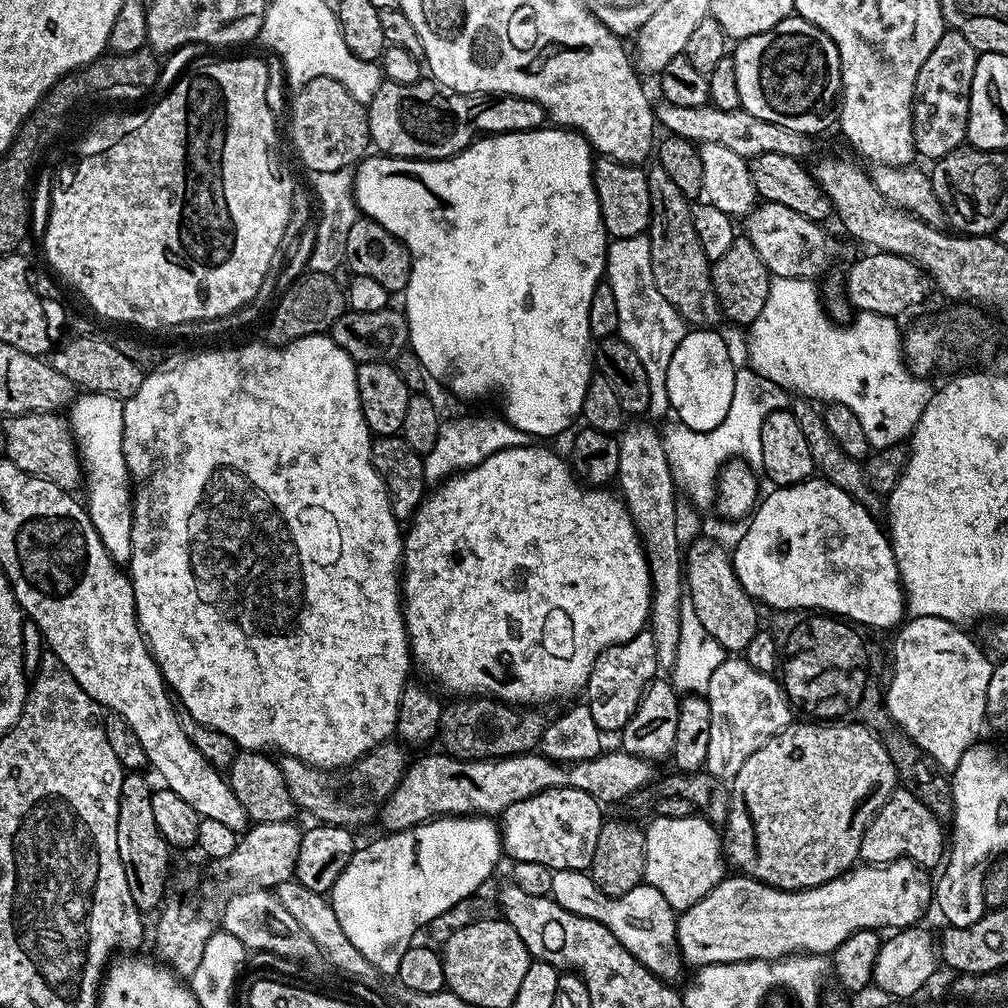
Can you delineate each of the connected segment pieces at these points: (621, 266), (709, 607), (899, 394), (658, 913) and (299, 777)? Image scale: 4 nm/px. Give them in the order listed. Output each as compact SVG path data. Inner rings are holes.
M647 235L634 238L612 240L608 245L608 253L605 256L605 277L611 289L614 290L614 298L618 307L616 332L636 352L649 380L649 406L647 417L654 422L659 422L671 411L669 394L666 390L666 370L669 369L670 358L674 350L681 344L682 338L688 331L688 324L676 307L670 306L666 298L658 293L653 284L652 247Z
M702 536L687 549L684 566L688 594L692 597L696 614L708 634L727 652L743 652L754 634L760 631L756 610L758 606L739 582L731 553L708 539L708 536Z
M780 276L769 283L766 306L762 306L762 314L747 329L748 360L757 372L753 373L760 378L769 376L776 384L782 383L785 376L794 387L828 400L824 402L846 406L862 422L869 449L903 445L915 430L918 418L922 418L934 388L925 377L912 371L904 355L902 331L896 325L899 323L890 316L860 312L853 324L843 328L843 323L834 322L826 311L825 301L820 301L820 292L812 284L811 279Z
M569 868L559 869L554 876L554 898L558 906L570 910L570 914L578 914L582 918L590 918L594 922L602 922L646 970L665 982L675 981L675 976L682 967L682 957L678 938L676 937L676 922L678 912L663 896L662 891L653 884L639 884L621 896L607 896L598 890L587 871L575 872Z
M385 742L346 768L316 768L285 755L279 757L278 765L297 809L304 811L305 808L313 816L313 821L321 824L336 824L340 828L356 830L359 824L366 823L372 815L373 819L383 809L390 794L394 794L400 779L410 767L406 753L404 744Z

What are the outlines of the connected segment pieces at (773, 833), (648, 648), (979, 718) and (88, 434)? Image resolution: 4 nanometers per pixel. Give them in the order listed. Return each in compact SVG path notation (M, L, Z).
M793 722L780 731L777 736L770 737L746 762L742 762L742 770L730 781L730 795L728 797L728 820L722 826L722 852L727 863L732 864L737 873L753 876L764 884L771 884L774 888L785 890L799 890L813 888L819 884L830 882L834 878L843 876L860 860L862 834L868 828L868 823L876 816L876 811L890 799L898 787L896 767L886 750L886 746L876 733L862 724L851 722Z
M649 630L639 632L626 643L616 644L605 653L601 653L588 676L586 689L586 705L597 728L606 734L623 730L633 718L642 694L657 677L659 670L656 644Z
M914 616L899 625L896 649L890 656L896 659L892 668L892 681L886 684L886 703L892 721L919 746L946 773L952 774L966 750L977 743L980 727L985 727L986 690L994 667L989 653L975 639L967 636L965 629L946 618Z
M84 392L71 405L72 420L70 429L78 445L83 471L86 473L86 488L88 484L88 500L86 507L88 517L96 527L98 538L104 549L110 554L110 558L116 564L127 565L132 558L132 475L128 472L126 458L122 450L122 438L124 437L124 405L114 396L107 396L101 392Z

